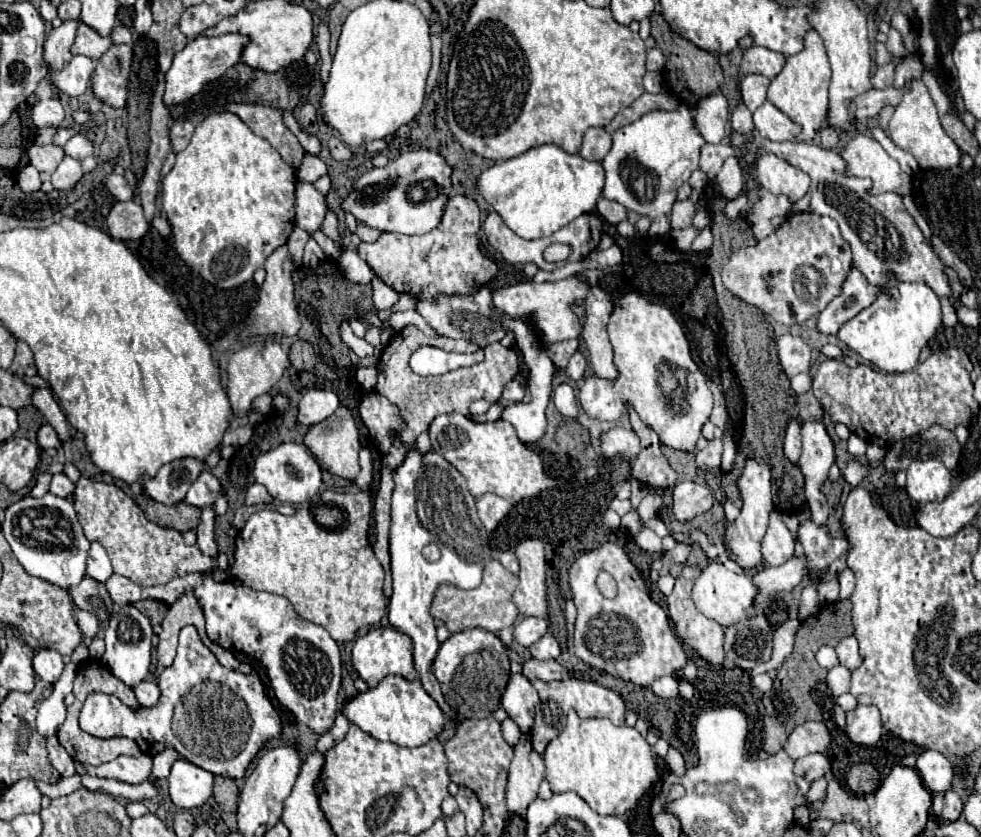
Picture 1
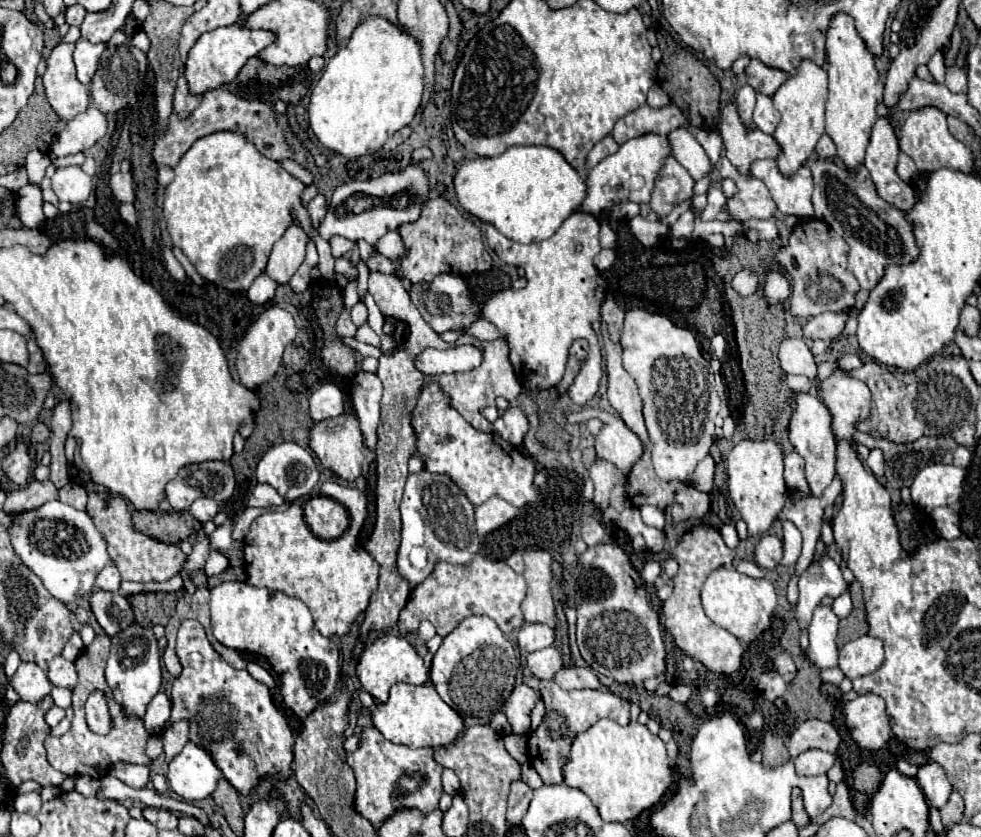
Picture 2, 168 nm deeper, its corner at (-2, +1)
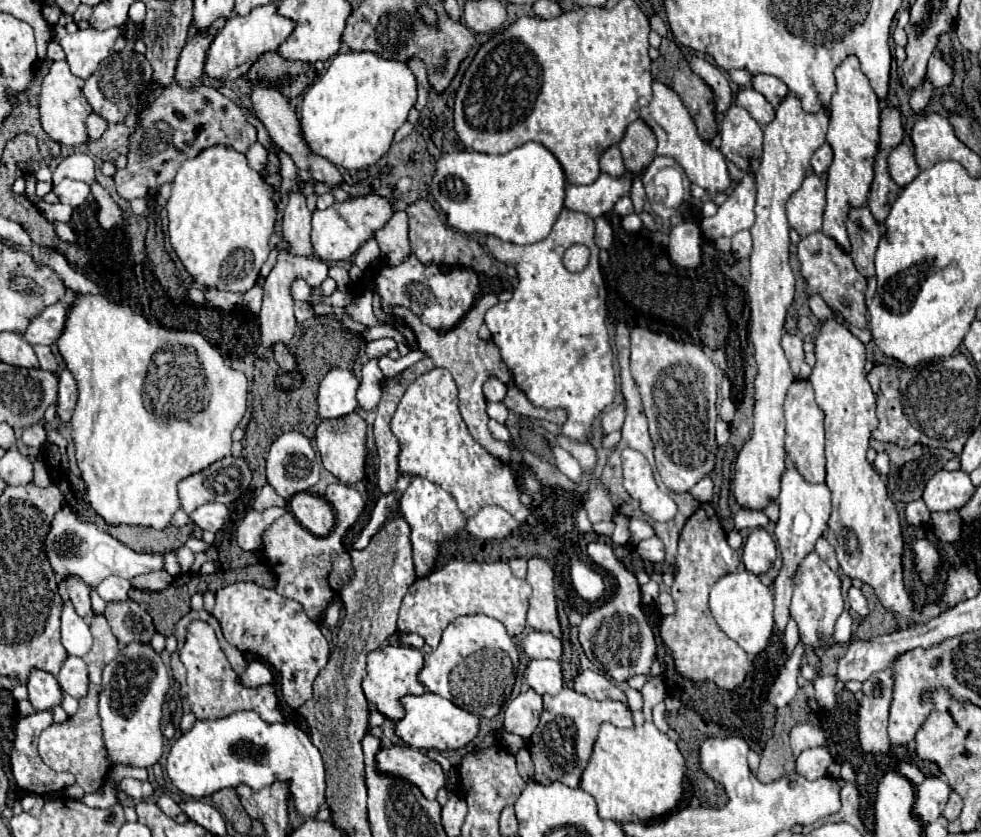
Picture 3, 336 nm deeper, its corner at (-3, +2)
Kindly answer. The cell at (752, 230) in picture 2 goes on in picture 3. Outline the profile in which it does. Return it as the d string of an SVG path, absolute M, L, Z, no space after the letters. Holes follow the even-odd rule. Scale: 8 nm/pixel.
M788 95L776 109L776 117L768 123L764 131L764 155L760 169L754 173L756 177L756 223L752 225L750 233L754 239L754 251L750 255L750 283L748 283L748 299L750 299L750 309L752 309L752 323L750 323L750 341L754 345L754 359L756 359L756 379L754 379L754 431L752 437L744 443L742 451L736 457L734 463L734 497L740 505L750 507L754 511L762 511L770 499L776 499L780 493L780 477L786 470L785 440L785 418L784 418L784 397L788 387L794 381L790 363L780 347L780 337L784 333L784 319L788 313L788 307L792 305L794 299L794 273L790 269L790 225L784 213L784 205L788 197L800 189L806 169L810 169L810 157L818 147L826 143L826 131L828 131L828 113L818 111L818 113L804 113L800 107L800 99L796 95Z

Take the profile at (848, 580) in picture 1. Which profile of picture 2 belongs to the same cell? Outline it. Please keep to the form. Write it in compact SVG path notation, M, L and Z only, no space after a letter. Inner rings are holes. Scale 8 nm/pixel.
M845 590L845 594L837 596L835 602L833 602L833 612L839 616L839 618L845 618L849 612L851 612L851 594L849 590Z

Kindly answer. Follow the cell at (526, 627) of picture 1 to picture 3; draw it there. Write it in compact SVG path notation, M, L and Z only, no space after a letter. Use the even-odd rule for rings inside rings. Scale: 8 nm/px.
M528 631L524 635L522 647L530 659L556 659L562 657L562 643L552 633L546 631Z

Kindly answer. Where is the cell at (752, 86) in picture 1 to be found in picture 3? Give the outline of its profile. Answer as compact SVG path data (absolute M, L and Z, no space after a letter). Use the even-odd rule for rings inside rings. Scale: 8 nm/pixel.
M730 105L720 127L720 151L738 169L756 173L762 161L762 129L750 113L738 105Z

